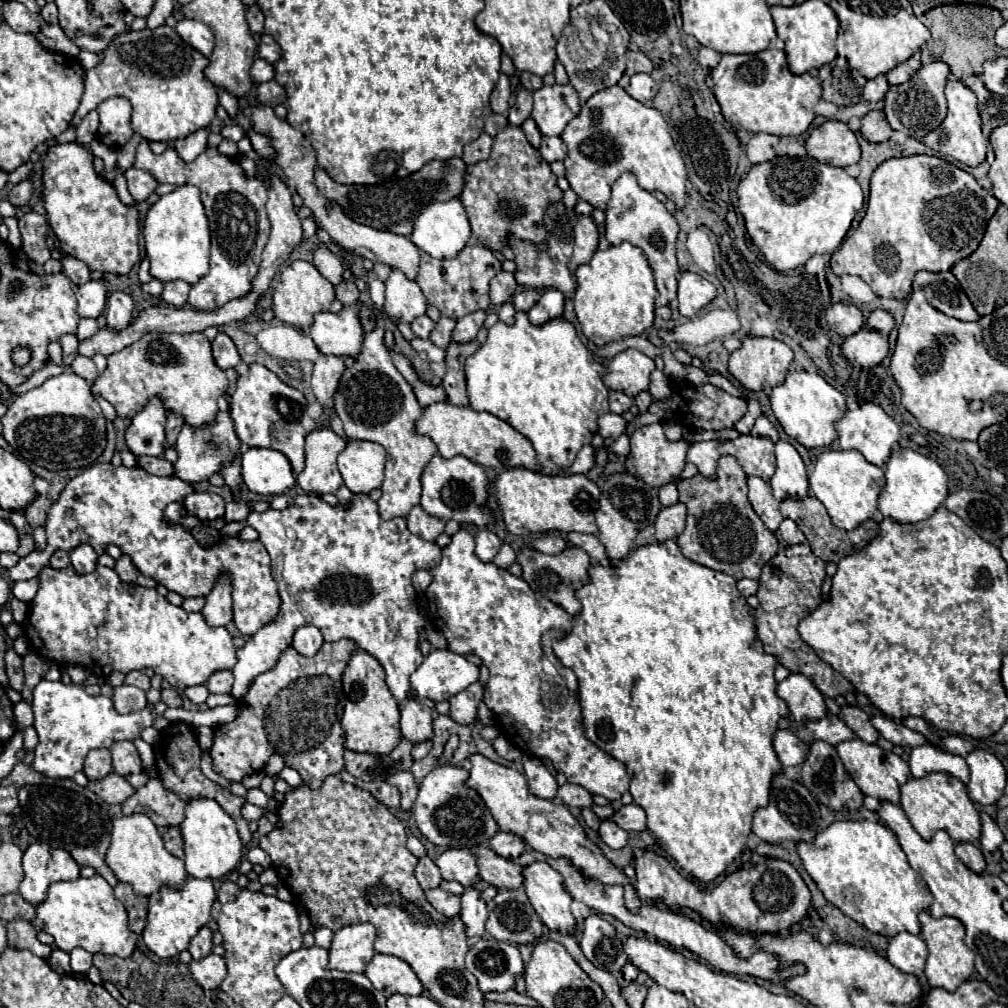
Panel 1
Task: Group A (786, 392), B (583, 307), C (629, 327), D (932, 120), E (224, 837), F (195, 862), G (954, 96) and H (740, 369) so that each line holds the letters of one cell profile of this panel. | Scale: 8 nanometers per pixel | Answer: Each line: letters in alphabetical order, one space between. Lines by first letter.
A
B C
D
E F
G
H

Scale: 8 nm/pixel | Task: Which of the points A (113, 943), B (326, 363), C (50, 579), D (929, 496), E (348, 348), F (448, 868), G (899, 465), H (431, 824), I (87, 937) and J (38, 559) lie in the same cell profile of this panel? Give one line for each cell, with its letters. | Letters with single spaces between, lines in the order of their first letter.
A I
B
C
D G
E
F
H
J

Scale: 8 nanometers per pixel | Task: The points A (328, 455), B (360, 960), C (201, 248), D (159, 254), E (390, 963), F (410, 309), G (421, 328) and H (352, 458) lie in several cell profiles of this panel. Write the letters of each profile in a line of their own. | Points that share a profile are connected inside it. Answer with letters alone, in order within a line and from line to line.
A
B
C D
E
F
G
H

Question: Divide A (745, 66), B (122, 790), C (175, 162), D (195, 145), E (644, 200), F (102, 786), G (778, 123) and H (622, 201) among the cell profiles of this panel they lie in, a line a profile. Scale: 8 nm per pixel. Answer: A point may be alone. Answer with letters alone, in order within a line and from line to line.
A G
B F
C
D
E H

